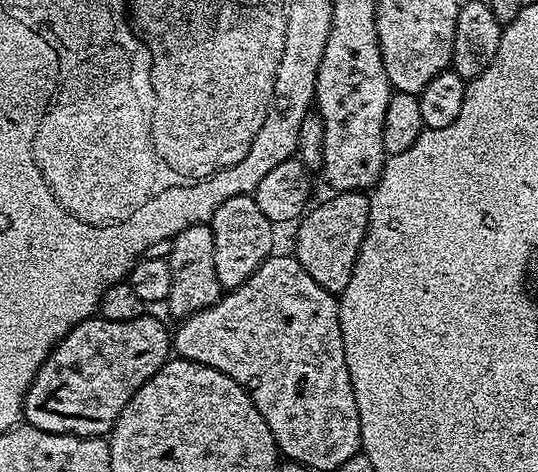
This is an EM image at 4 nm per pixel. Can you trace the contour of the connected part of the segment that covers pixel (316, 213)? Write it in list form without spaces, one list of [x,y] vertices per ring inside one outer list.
[[[341,191],[331,197],[333,199],[318,204],[316,208],[313,206],[299,220],[295,228],[294,254],[302,269],[306,269],[306,273],[310,273],[310,277],[314,277],[322,289],[339,297],[350,282],[358,249],[362,249],[362,241],[368,232],[368,195],[362,191]]]

